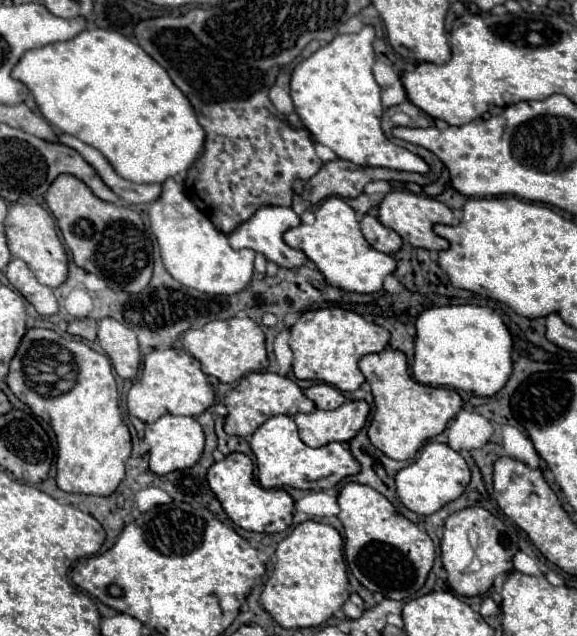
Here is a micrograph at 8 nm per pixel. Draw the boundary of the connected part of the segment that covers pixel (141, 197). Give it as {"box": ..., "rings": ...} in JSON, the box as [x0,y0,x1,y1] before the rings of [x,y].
{"box":[58,133,162,205],"rings":[[[60,133],[58,141],[64,143],[64,145],[68,145],[68,147],[72,147],[72,149],[76,149],[96,169],[96,173],[100,175],[100,179],[118,197],[122,197],[126,203],[130,203],[130,205],[150,203],[150,201],[154,201],[160,195],[162,185],[158,185],[158,183],[132,183],[132,181],[122,179],[120,175],[116,175],[116,171],[110,167],[110,163],[106,161],[106,157],[98,149],[82,143],[80,139],[76,139],[72,135],[66,135],[66,133]]]}

